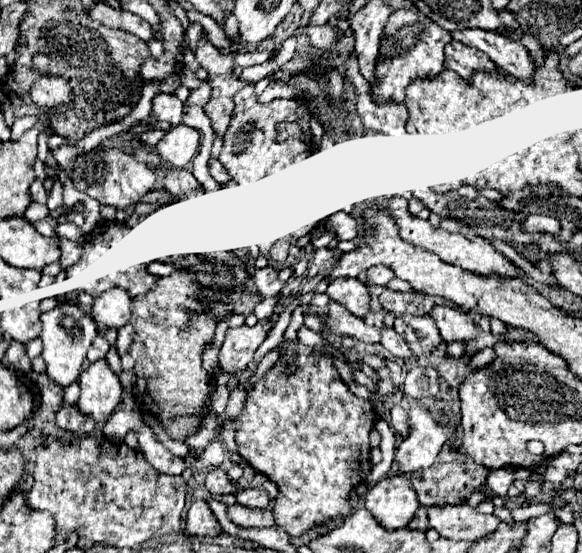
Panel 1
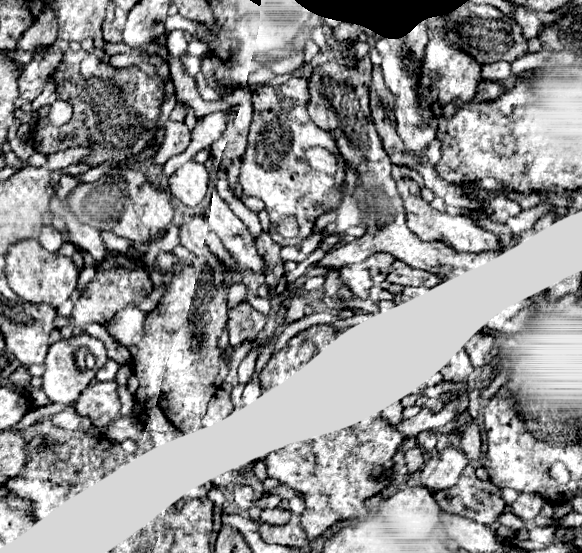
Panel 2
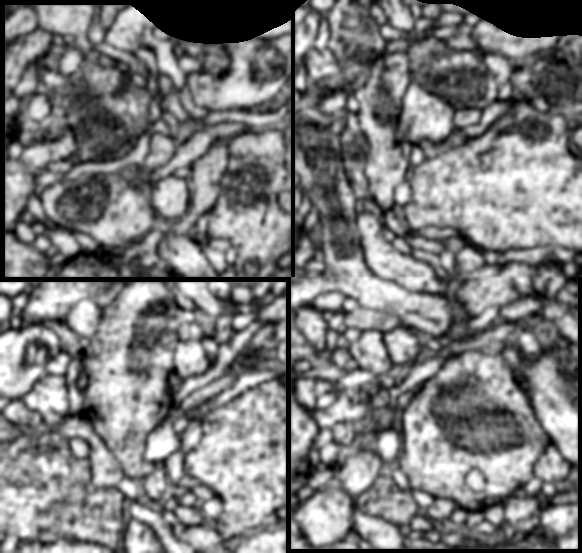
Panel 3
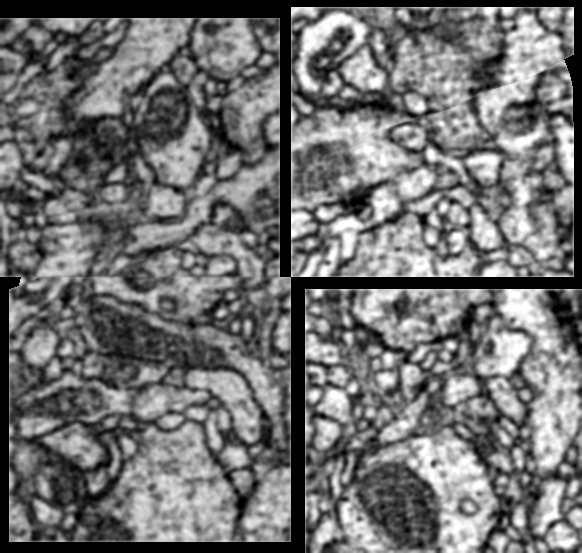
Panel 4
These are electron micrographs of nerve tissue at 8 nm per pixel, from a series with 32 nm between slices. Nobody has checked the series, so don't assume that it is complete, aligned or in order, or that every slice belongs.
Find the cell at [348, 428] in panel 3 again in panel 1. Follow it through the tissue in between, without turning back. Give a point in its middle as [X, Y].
[398, 418]

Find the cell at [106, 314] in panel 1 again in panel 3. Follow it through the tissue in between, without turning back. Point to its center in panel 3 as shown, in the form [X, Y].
[83, 320]

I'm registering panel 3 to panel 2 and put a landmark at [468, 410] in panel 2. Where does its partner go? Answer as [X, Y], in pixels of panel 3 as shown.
[387, 409]

